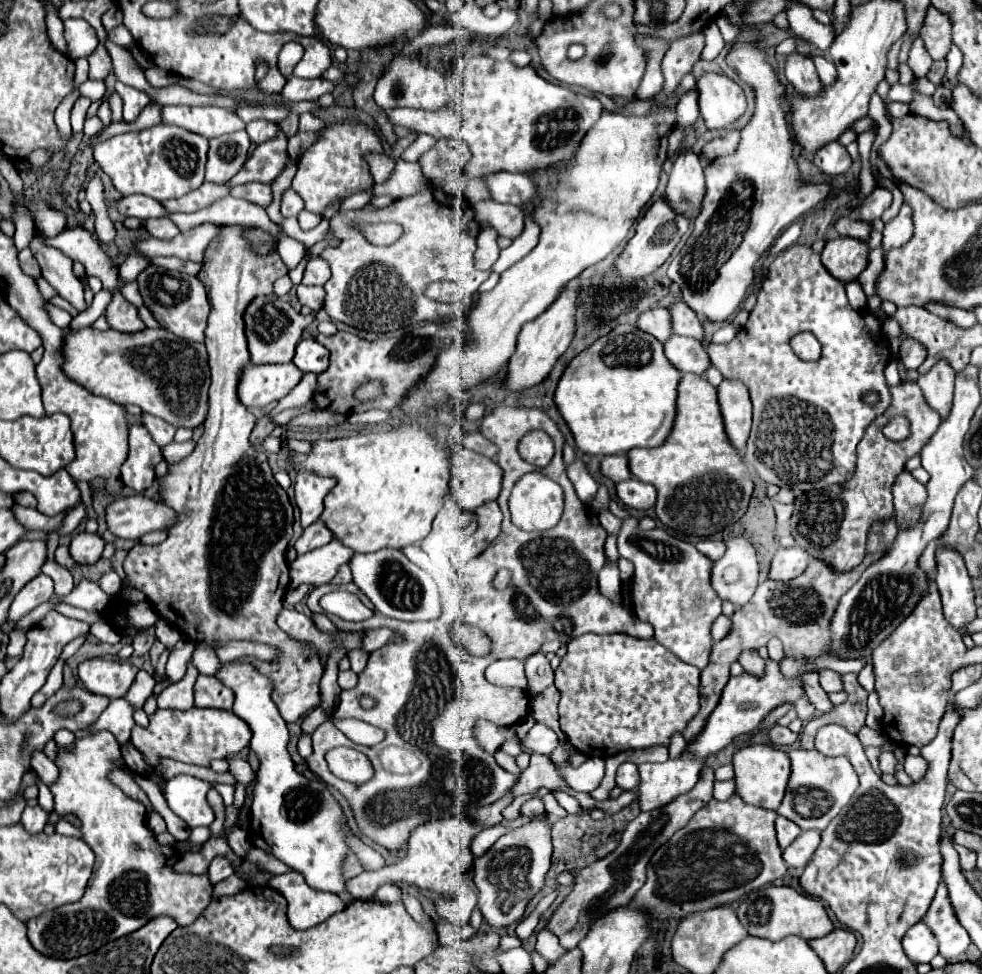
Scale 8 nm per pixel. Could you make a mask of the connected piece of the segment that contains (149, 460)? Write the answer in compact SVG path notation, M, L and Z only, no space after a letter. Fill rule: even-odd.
M130 426L128 442L130 452L122 464L122 482L134 492L144 492L156 480L154 466L162 462L162 452L144 426Z

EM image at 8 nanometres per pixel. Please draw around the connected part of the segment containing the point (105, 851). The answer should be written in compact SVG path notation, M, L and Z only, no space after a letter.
M98 732L88 738L78 738L76 746L72 752L62 752L58 750L58 760L56 766L60 768L60 778L56 784L50 786L54 794L54 812L60 818L74 816L80 822L80 834L82 840L92 848L94 856L98 858L98 866L94 868L92 880L86 886L86 892L82 900L74 904L66 904L62 908L54 908L54 912L42 912L42 916L36 916L36 920L28 920L28 940L44 956L50 958L78 958L84 954L90 954L104 944L122 938L136 928L144 926L150 918L168 914L172 916L180 926L192 924L202 910L210 904L212 896L212 886L208 882L206 874L186 874L186 872L176 872L174 866L180 860L180 854L176 852L174 858L174 848L172 846L162 846L156 842L156 836L148 830L146 826L146 806L124 794L116 784L110 782L110 772L120 768L116 760L122 758L120 744L110 732Z

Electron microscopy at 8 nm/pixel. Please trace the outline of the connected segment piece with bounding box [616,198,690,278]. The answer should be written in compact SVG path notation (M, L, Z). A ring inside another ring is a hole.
M666 198L656 200L646 210L646 214L640 218L640 222L636 224L634 238L626 244L624 252L618 256L618 260L616 260L618 274L628 276L628 278L644 278L644 276L652 274L656 268L660 268L668 260L674 246L680 242L680 236L688 230L688 224L690 224L690 218L678 216L678 212L674 212L670 208L670 204L666 204Z

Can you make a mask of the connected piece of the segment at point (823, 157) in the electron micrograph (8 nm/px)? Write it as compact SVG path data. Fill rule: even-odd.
M830 142L814 154L812 162L826 174L842 174L850 168L852 158L840 142Z

